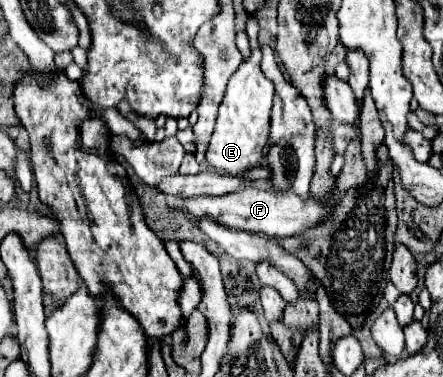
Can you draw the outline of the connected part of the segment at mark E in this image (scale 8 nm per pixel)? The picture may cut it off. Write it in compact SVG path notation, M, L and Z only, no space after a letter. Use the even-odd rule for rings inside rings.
M254 17L247 21L246 32L252 45L252 55L238 67L238 71L228 81L224 101L218 109L216 129L212 133L208 153L206 153L206 163L210 163L220 173L228 173L228 175L240 175L252 167L262 165L264 161L262 147L268 143L270 111L274 99L274 85L260 69L262 53L258 47L259 25Z

